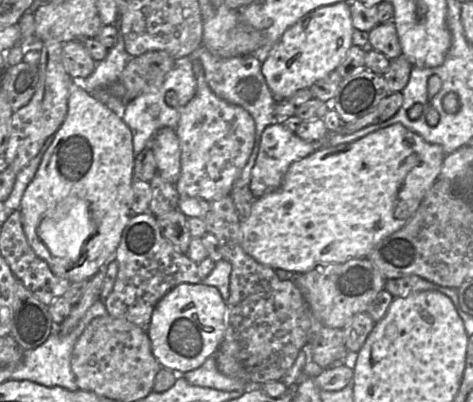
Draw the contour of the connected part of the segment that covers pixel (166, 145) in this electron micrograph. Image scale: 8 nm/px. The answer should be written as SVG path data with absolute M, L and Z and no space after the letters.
M164 127L157 132L151 141L156 164L157 173L165 181L176 184L181 169L181 149L176 131Z

